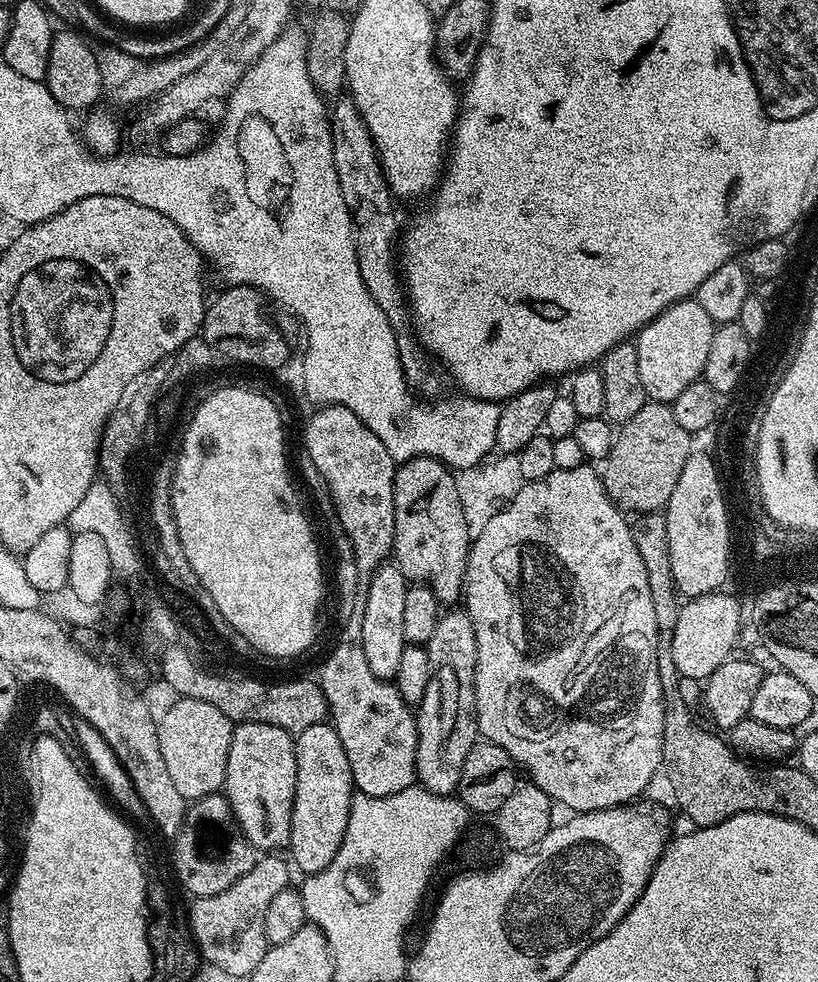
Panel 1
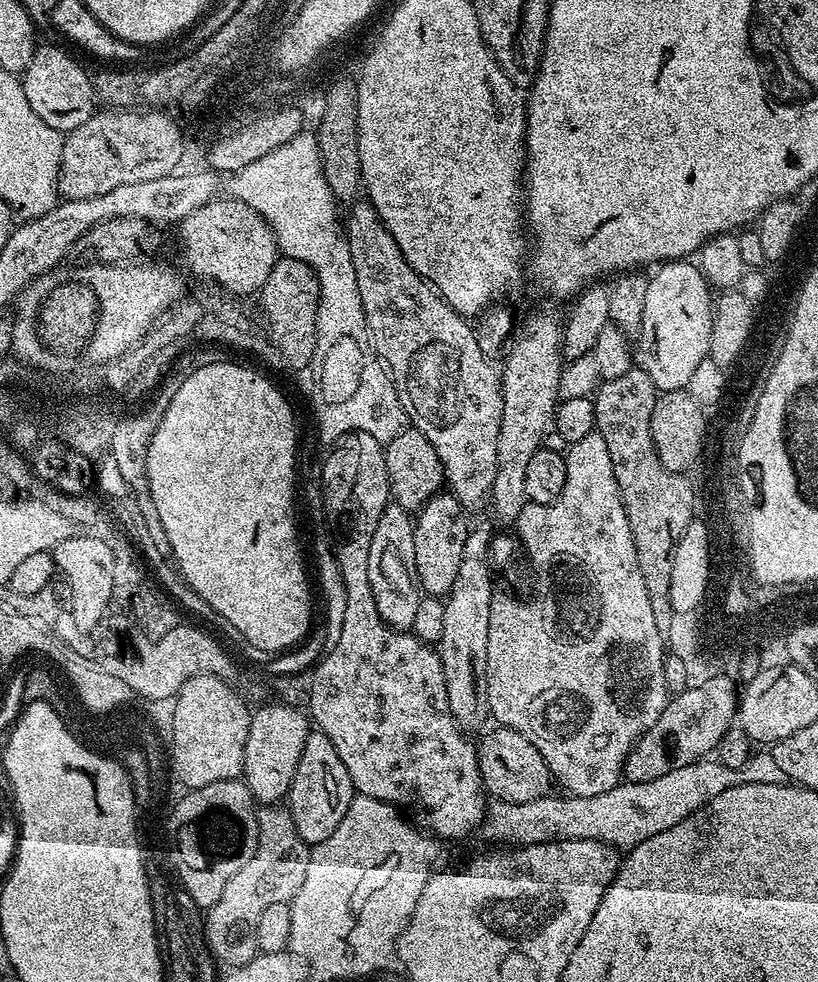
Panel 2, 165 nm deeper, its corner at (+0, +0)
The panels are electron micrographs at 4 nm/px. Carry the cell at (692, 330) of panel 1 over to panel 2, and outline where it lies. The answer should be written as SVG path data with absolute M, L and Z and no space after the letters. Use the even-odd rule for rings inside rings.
M669 260L648 276L646 310L642 310L638 337L638 367L650 374L650 382L660 392L687 389L694 369L709 359L714 296L699 267L688 263L692 262Z

